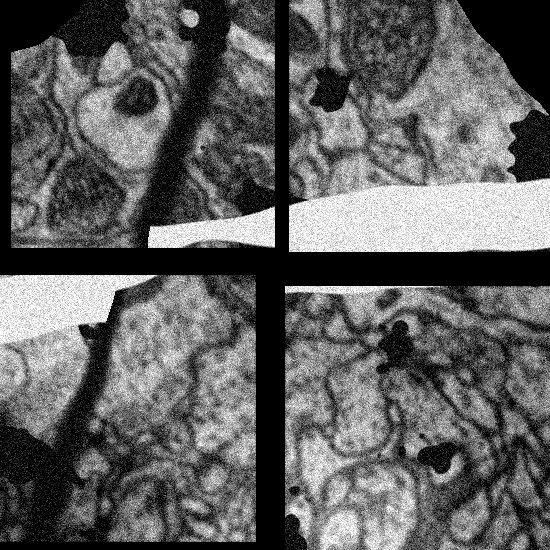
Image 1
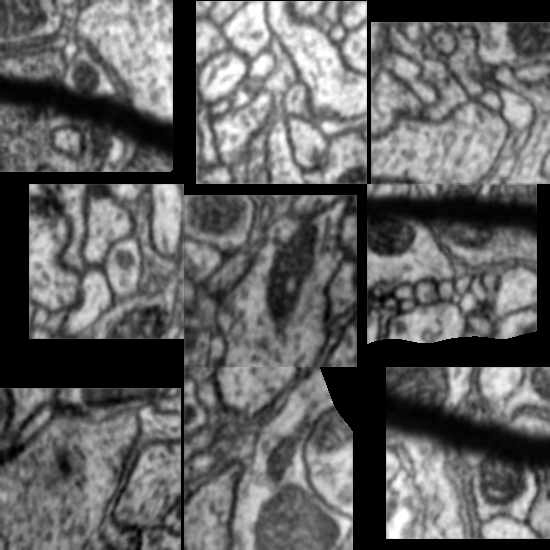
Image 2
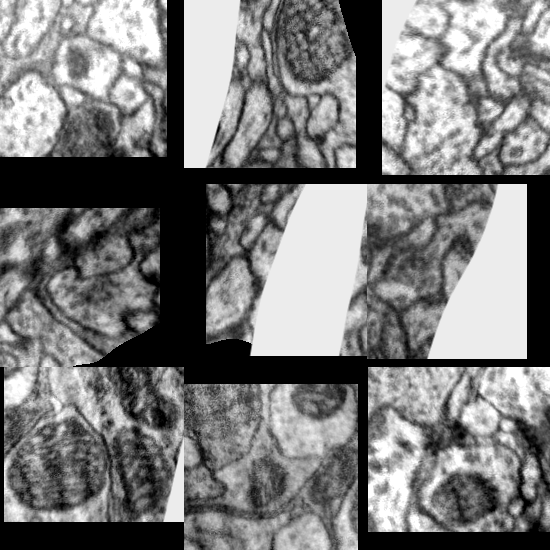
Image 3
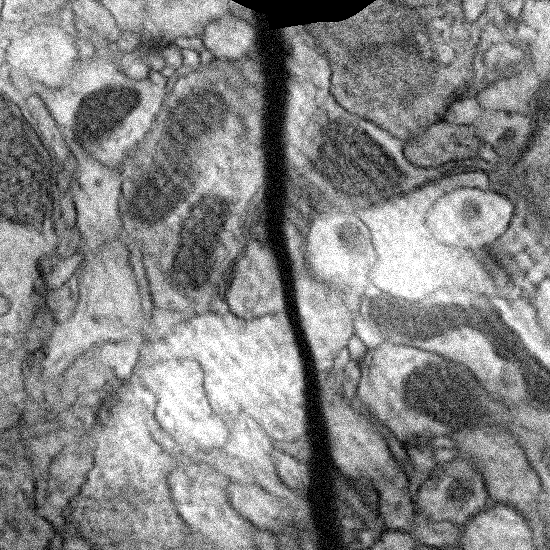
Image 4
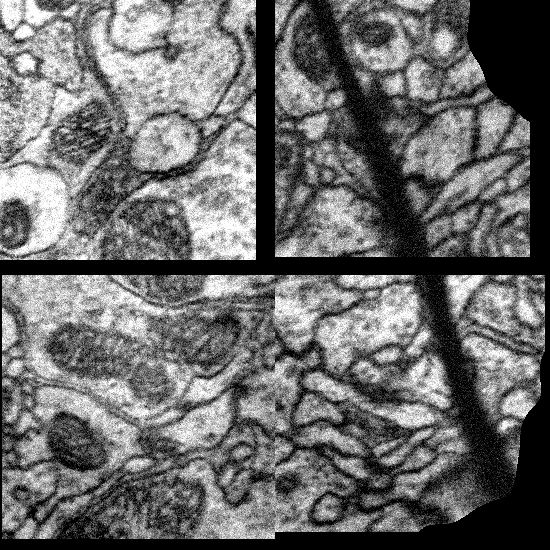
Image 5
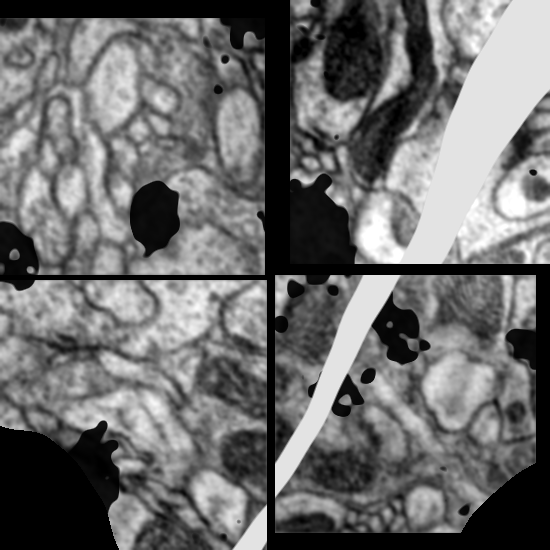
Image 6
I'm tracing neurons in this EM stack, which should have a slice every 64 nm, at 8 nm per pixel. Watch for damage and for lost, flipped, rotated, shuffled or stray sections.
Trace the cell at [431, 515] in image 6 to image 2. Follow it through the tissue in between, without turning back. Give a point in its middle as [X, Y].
[518, 287]

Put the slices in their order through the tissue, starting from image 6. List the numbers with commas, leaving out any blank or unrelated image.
6, 4, 1, 5, 3, 2

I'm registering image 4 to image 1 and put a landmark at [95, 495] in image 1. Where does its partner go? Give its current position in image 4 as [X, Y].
[380, 413]

